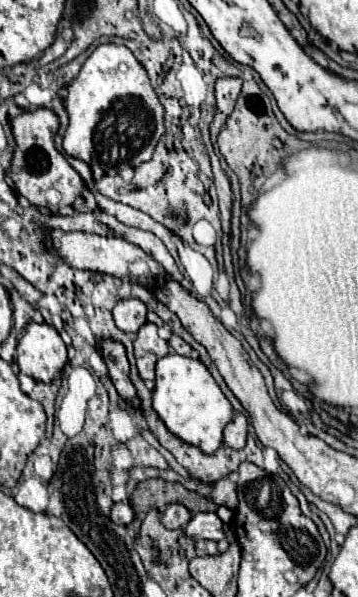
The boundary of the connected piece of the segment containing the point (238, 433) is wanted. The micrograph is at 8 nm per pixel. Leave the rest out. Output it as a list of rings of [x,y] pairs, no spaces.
[[[235,412],[233,420],[223,430],[223,442],[231,448],[243,448],[245,438],[247,438],[247,418],[245,414]]]

